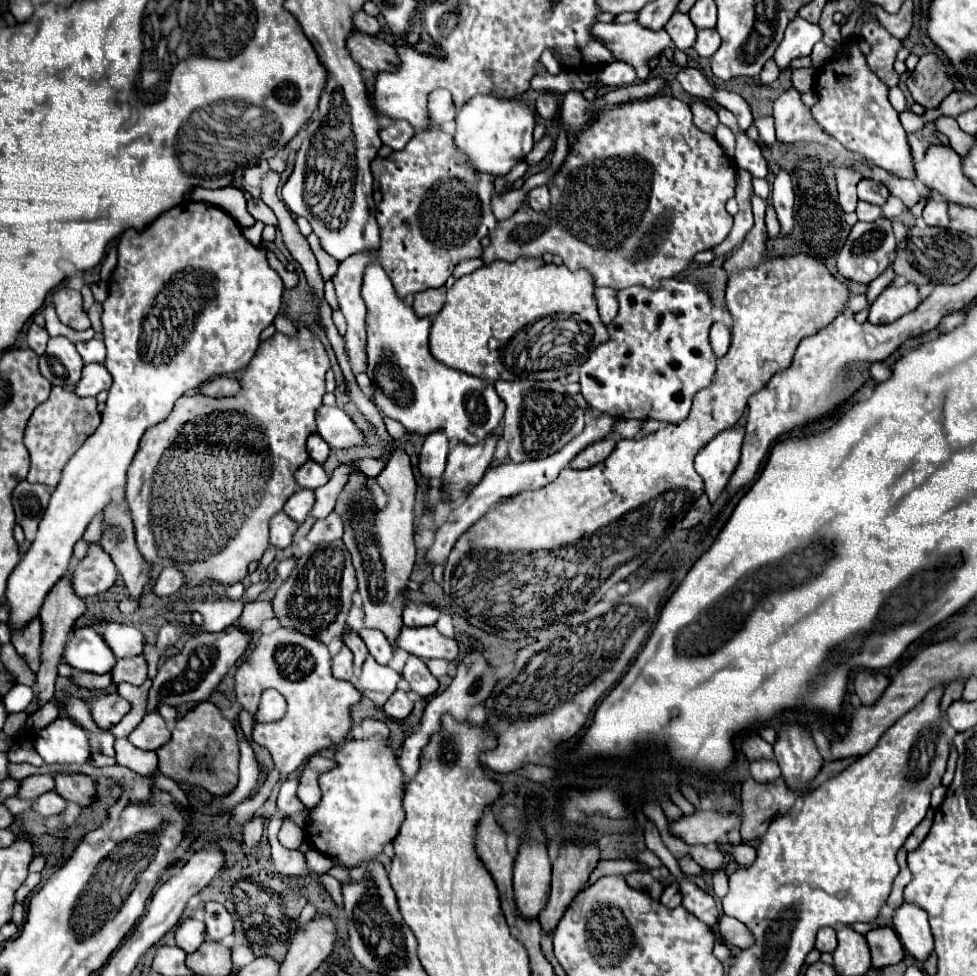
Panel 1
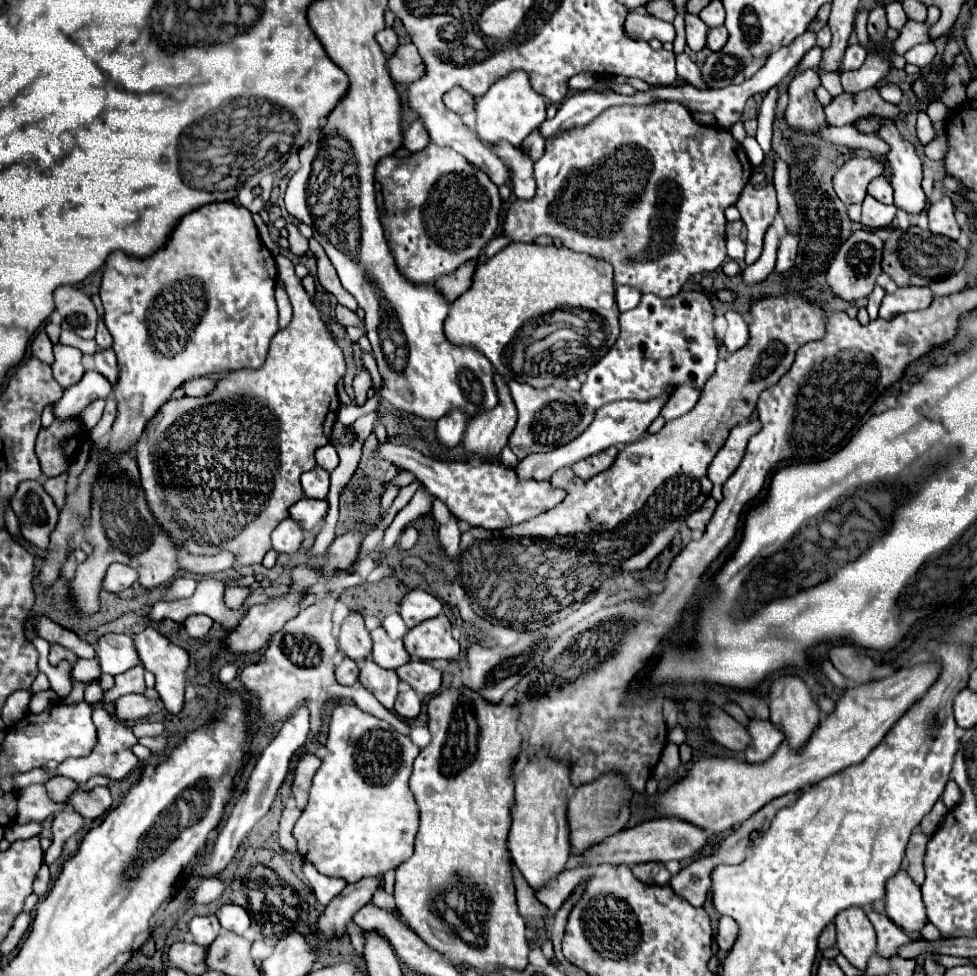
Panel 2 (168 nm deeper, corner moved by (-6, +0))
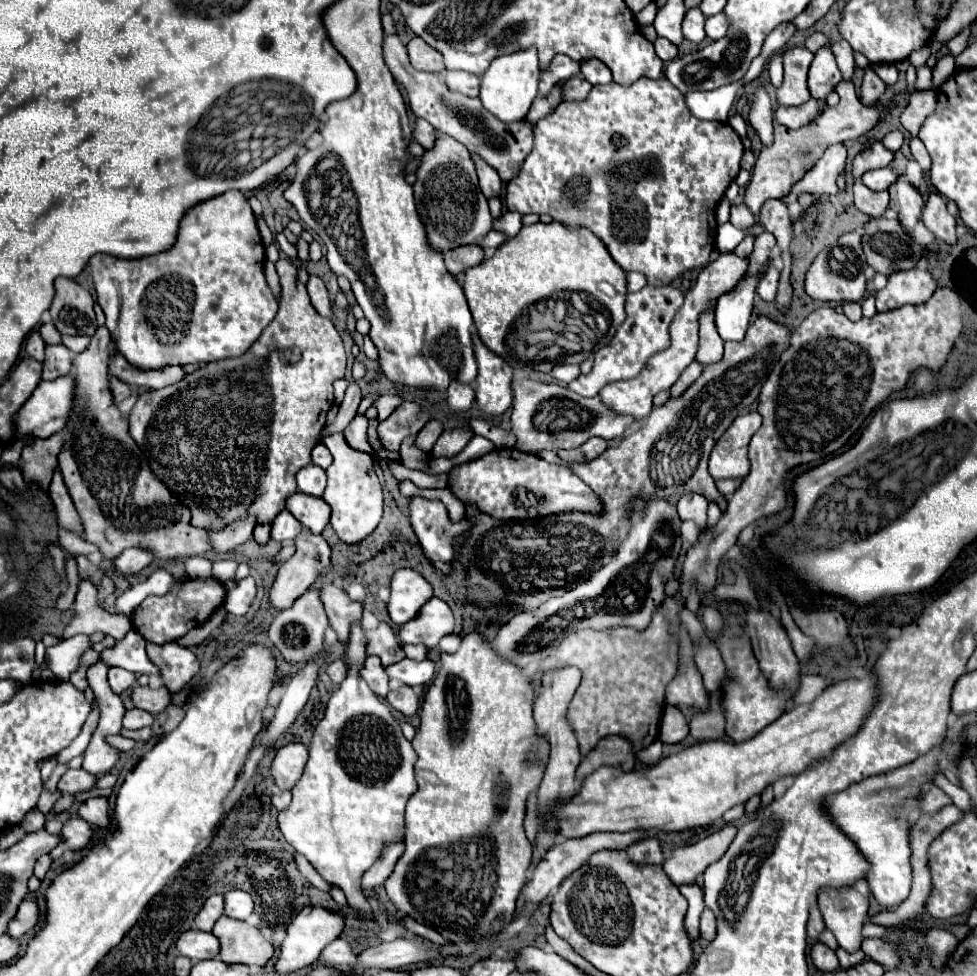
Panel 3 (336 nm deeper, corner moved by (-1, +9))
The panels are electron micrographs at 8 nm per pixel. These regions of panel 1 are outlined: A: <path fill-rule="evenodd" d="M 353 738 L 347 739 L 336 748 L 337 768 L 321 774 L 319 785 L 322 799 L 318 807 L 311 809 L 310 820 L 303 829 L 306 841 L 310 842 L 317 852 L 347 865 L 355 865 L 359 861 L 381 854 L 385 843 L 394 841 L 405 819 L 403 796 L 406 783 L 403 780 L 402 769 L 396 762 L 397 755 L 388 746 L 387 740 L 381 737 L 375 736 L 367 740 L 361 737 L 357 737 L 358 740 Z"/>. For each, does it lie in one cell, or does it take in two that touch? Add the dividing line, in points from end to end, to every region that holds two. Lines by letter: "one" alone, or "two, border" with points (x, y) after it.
A: one

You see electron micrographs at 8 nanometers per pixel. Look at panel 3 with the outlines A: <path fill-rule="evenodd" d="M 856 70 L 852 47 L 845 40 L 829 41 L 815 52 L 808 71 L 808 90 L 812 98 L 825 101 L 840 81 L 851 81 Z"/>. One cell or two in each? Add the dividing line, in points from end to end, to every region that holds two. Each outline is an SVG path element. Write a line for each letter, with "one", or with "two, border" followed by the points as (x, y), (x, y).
A: two, border (832, 42), (831, 49), (842, 79)

